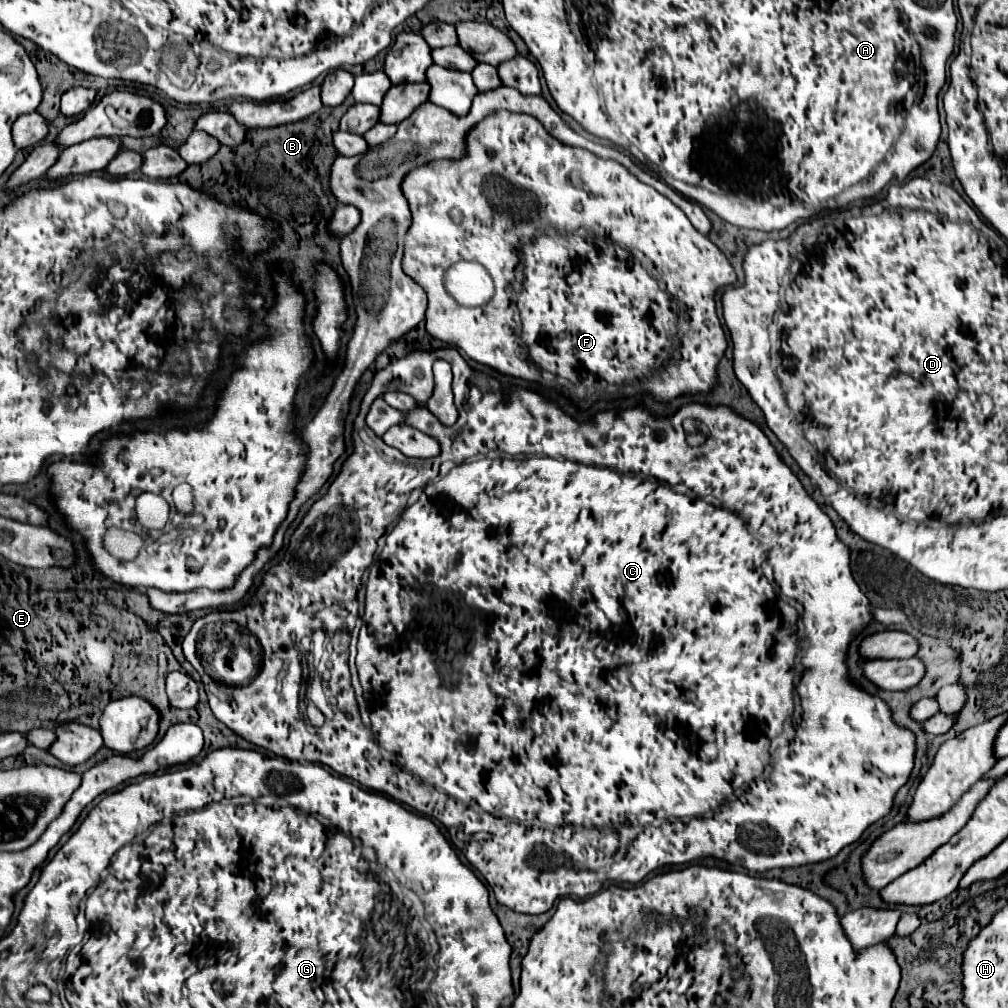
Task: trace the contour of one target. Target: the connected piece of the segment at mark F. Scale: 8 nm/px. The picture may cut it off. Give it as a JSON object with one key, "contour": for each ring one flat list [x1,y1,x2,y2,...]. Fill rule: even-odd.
{"contour":[[500,112,494,116,488,116,484,122,480,122,470,134,468,134,468,156,462,160,436,160,430,162,426,166,420,166,416,170,412,170,404,182,402,182,402,192,410,202,410,210,412,210,412,226,406,234,406,256,404,256,404,272,410,274,428,294,428,310,426,310,426,330,430,332,432,338,444,340,446,344,460,348,468,358,492,366,494,370,502,372,502,374,510,374,516,378,526,378,526,380,540,380,540,374,536,372,536,368,540,370,548,370,554,376,564,376,566,380,570,380,574,386,578,384,586,384,586,386,604,386,606,384,622,384,622,382,630,382,630,380,638,380,638,378,650,378,654,374,654,380,650,380,648,386,650,392,654,394,656,400,660,402,670,402,672,398,680,396,680,394,696,394,696,392,710,392,712,386,716,384,716,366,726,350,726,336,724,336,723,327,720,326,720,320,716,316,716,304,714,304,714,292,718,286,726,286,736,282,736,274,730,266,730,262,726,260,726,256,708,240,708,236,700,234,694,226,690,226,688,218,684,216,682,210,678,210,678,206,674,206,670,200,666,200,660,192,656,192,652,186,642,184,638,178,634,178,622,164,614,162,614,160,602,160,596,154,582,150,582,148,574,148,568,144,558,142,552,134,548,134,548,130,534,118,534,116,526,116,526,114,510,114,510,112],[502,178,506,182,512,182,514,186,518,186,516,190,510,188,502,188],[556,206,564,206,564,208,576,208,578,212,590,212,590,208,596,208,596,218,600,222,596,234,588,234,586,230,576,230,574,234,538,234,530,244,524,244,524,236,528,234,524,226,528,226,530,222,536,222,536,210,544,210,544,208,556,208],[460,260,474,260,480,262,482,266,486,266,486,270,492,274,495,284,495,294,492,296,492,302,480,308,466,308,454,302,452,296,446,296,446,290,442,290,442,278,446,274,446,270,460,262],[646,274,650,274,660,288,646,288],[524,282,524,290,520,290,520,294,514,290,516,284],[676,304,680,304,684,308,684,312,688,314,688,330,682,336,680,348,676,350,676,358,670,358,670,342,672,336,678,332,676,326],[518,310,520,316,520,326,516,327,516,322,510,322,509,319,515,315]]}

